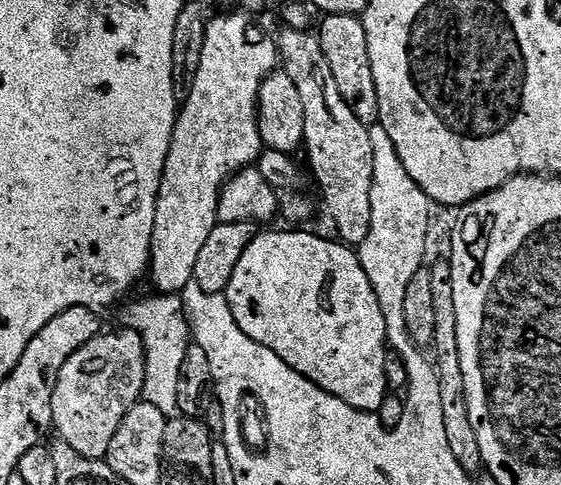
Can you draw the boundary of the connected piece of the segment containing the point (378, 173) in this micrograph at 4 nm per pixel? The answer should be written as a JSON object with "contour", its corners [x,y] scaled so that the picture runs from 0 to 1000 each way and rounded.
{"contour":[[[679,260],[661,266],[665,293],[665,449],[652,501],[638,505],[640,538],[665,590],[677,606],[722,606],[749,567],[761,528],[761,493],[768,487],[768,443],[779,435],[774,412],[729,367],[729,351],[701,301],[701,285]]]}

